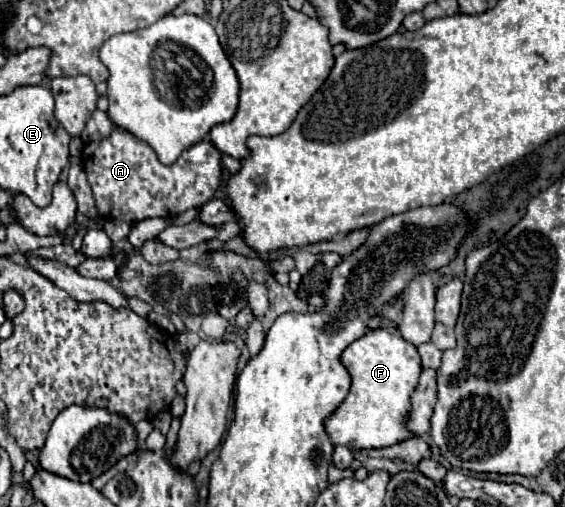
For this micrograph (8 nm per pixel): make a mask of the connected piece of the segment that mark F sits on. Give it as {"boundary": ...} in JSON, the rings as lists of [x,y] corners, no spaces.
{"boundary":[[[372,329],[368,335],[352,341],[340,359],[350,371],[352,387],[344,403],[326,423],[330,441],[334,445],[346,445],[358,451],[392,447],[414,437],[414,433],[406,427],[406,421],[412,411],[410,397],[422,371],[418,349],[398,333],[390,333],[388,329]]]}

